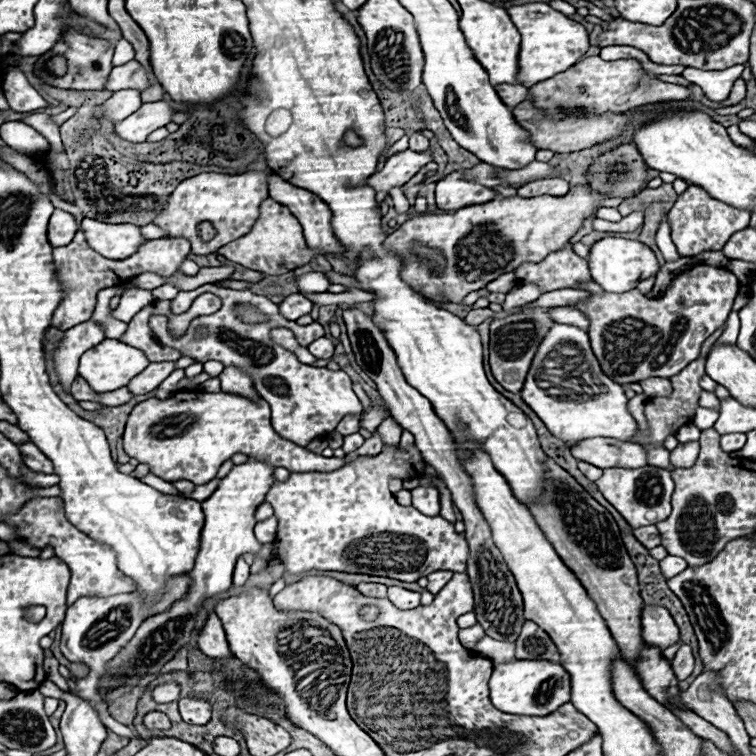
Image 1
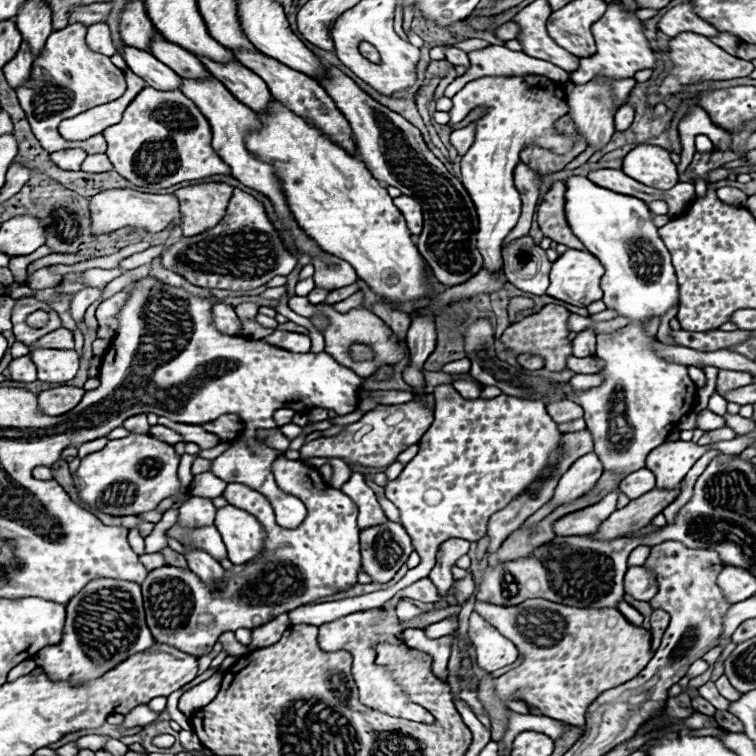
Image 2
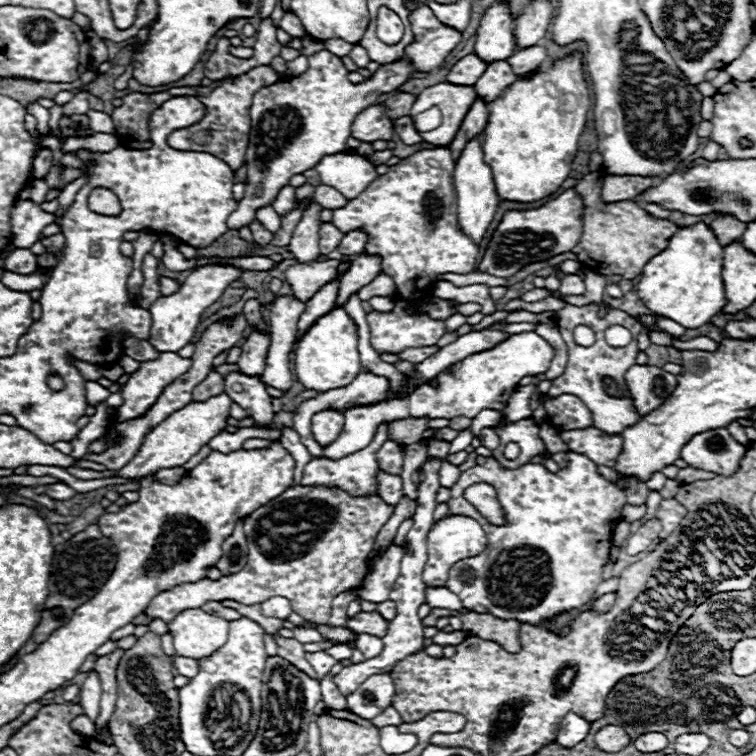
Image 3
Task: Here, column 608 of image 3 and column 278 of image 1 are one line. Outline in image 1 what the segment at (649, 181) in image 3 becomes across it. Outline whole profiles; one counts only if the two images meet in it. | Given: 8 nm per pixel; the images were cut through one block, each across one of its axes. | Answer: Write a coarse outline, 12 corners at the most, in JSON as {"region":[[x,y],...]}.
{"region":[[268,176],[272,200],[290,206],[310,248],[344,252],[332,212],[316,194]]}

